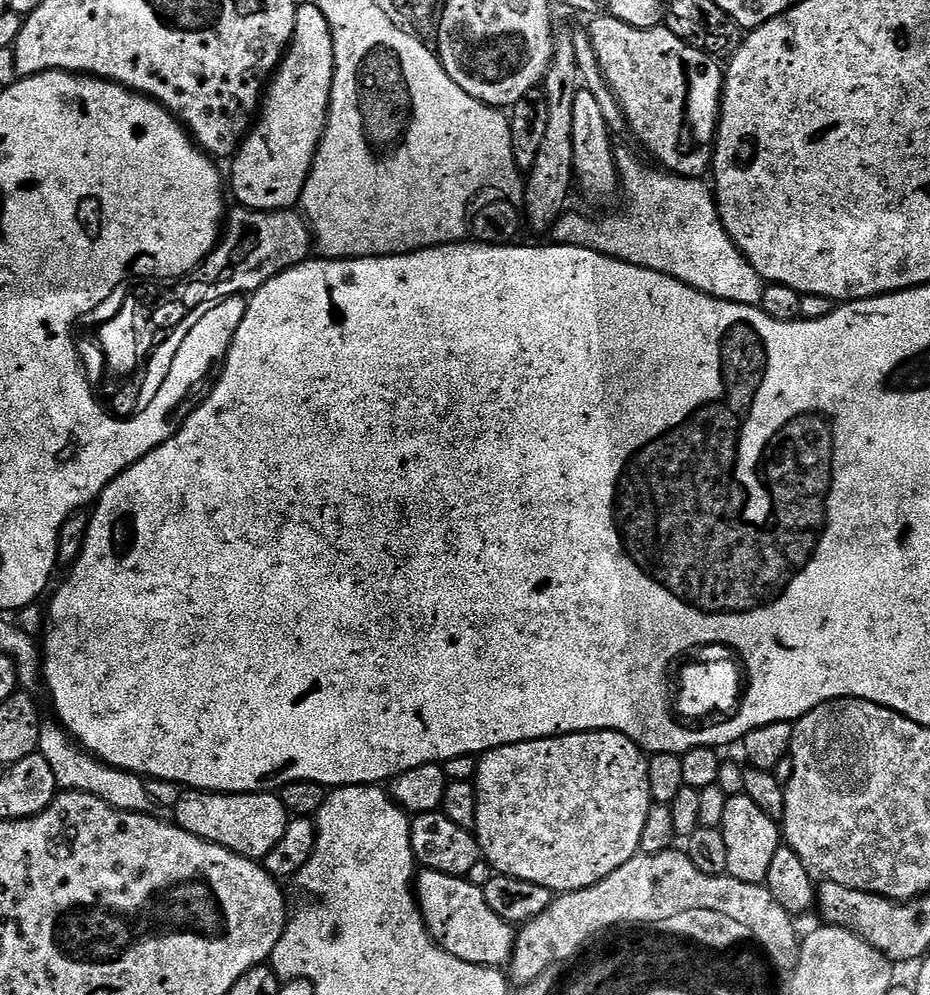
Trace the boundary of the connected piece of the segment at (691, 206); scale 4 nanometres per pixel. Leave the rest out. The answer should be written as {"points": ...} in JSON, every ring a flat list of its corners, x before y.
{"points":[[636,168,628,180,628,212,621,216,608,216,605,220,587,220,573,210,564,213,550,231,555,243,566,246,578,246,582,250,594,250,603,256,633,264,639,268,649,268,661,272,663,276,672,276,681,280,690,288,706,293,726,302,750,304,758,306,762,302,762,294,766,282,750,266,750,262,738,250,738,246,730,238,720,220,720,212,716,208,716,198,711,187,708,188,700,178,678,176,667,170,656,168]]}

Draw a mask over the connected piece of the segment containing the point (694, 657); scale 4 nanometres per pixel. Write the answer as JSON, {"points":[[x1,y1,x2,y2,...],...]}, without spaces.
{"points":[[719,639,699,640,687,644,684,653,670,658,662,677,662,700,667,702,668,714,673,725,702,738,703,732,713,732,716,728,724,728,724,724,732,724,732,720,740,720,740,715,744,713,744,703,752,697,753,678,750,658,744,657,744,652,735,642]]}

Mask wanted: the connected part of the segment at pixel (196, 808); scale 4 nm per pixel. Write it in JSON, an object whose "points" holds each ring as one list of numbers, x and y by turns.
{"points":[[184,790,174,807,174,823,177,828,186,830,198,838,236,852,247,860,263,861,278,838,286,834,290,814,272,792,201,792]]}

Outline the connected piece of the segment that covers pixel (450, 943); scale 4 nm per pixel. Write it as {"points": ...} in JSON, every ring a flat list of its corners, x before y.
{"points":[[424,870,417,875,414,881,414,891,424,925,428,927,434,943,442,950,446,950,446,954,454,954,454,958,462,958,462,962,481,964,484,968,500,968,511,961,512,951,516,945,517,929,502,918,498,918,494,910,490,910,483,888,474,886,463,876,451,876]]}

